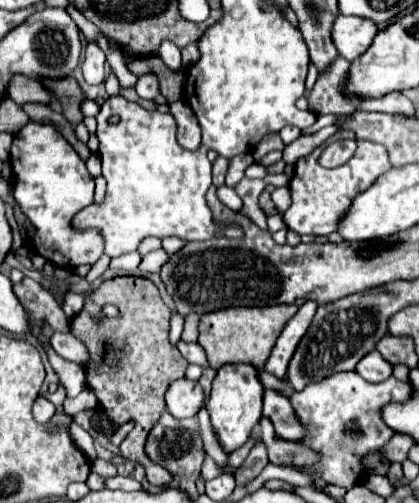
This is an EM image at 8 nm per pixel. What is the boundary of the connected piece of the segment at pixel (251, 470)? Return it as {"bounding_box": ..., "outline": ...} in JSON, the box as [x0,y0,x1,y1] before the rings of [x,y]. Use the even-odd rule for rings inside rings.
{"bounding_box":[235,442,269,484],"outline":[[[257,442],[257,444],[253,446],[253,450],[249,452],[249,456],[245,458],[245,462],[235,470],[237,484],[245,484],[245,482],[257,478],[267,464],[269,464],[267,446],[265,446],[265,442]]]}

